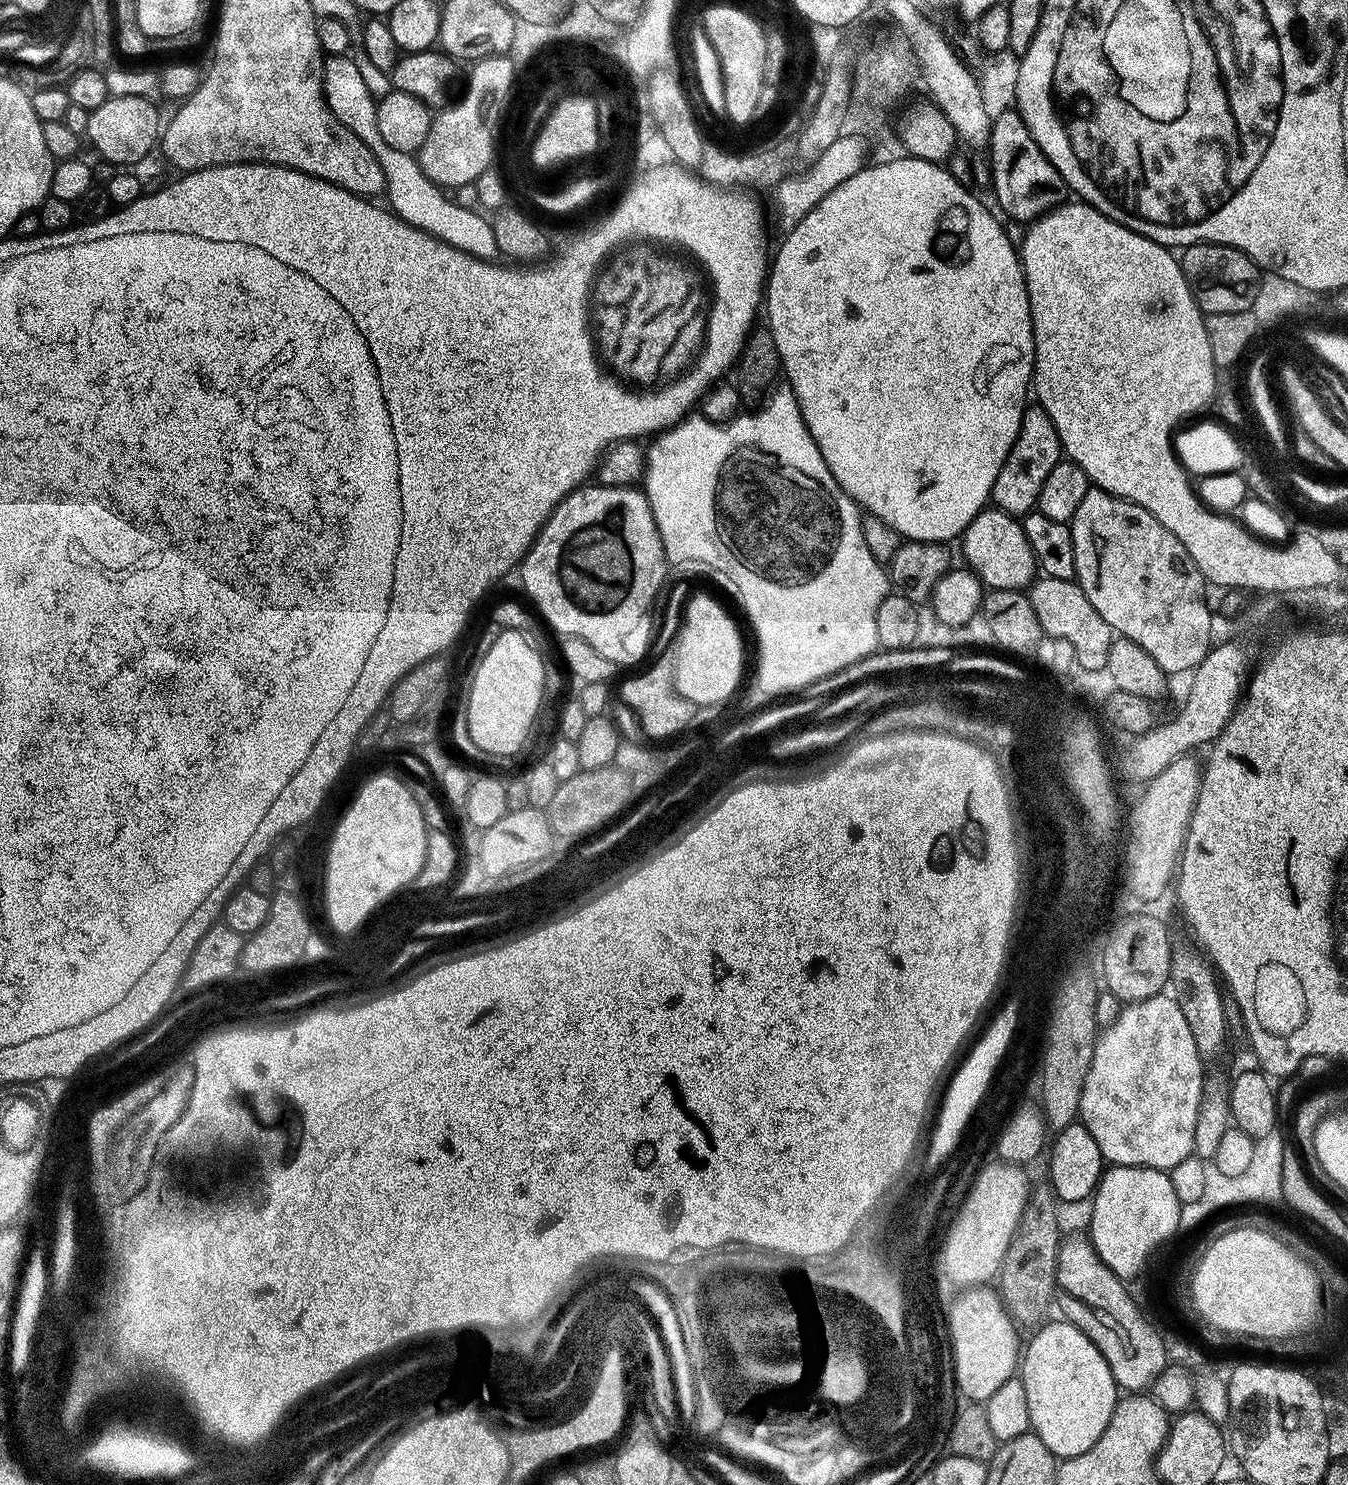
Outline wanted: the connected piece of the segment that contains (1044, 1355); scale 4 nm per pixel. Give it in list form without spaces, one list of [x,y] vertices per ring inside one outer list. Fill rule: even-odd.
[[[1056,1318],[1053,1324],[1052,1322],[1053,1320],[1036,1328],[1034,1332],[1036,1337],[1029,1344],[1027,1341],[1022,1352],[1018,1376],[1026,1386],[1026,1406],[1030,1406],[1031,1431],[1035,1432],[1038,1438],[1042,1438],[1042,1442],[1046,1442],[1053,1456],[1067,1458],[1090,1450],[1090,1446],[1098,1442],[1102,1430],[1106,1430],[1110,1422],[1110,1414],[1118,1399],[1118,1389],[1110,1374],[1110,1366],[1106,1366],[1094,1342],[1090,1342],[1090,1338],[1082,1334],[1082,1330],[1078,1330],[1063,1319]]]

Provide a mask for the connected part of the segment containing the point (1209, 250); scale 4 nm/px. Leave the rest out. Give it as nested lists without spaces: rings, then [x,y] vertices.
[[[1189,244],[1179,253],[1178,259],[1182,274],[1190,286],[1190,294],[1201,312],[1213,316],[1252,310],[1262,272],[1245,252],[1225,244]]]

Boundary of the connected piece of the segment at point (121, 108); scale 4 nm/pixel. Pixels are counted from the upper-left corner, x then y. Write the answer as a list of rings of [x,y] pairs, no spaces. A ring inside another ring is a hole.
[[[109,95],[108,100],[102,102],[102,106],[98,106],[97,109],[94,109],[92,111],[89,111],[87,113],[86,118],[88,118],[88,136],[86,132],[86,140],[88,143],[88,140],[90,143],[93,144],[94,147],[97,148],[98,151],[100,151],[100,156],[104,160],[109,160],[112,164],[118,164],[114,166],[131,166],[138,162],[140,158],[145,158],[148,153],[151,153],[153,149],[157,147],[158,141],[162,135],[162,116],[160,120],[160,112],[158,109],[155,108],[154,105],[152,105],[153,101],[149,99],[147,96],[140,96],[140,97],[116,97]]]

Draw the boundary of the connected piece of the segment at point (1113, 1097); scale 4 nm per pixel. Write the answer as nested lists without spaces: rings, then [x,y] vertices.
[[[1171,995],[1151,996],[1145,1000],[1139,1000],[1136,1004],[1121,1007],[1121,1009],[1121,1012],[1116,1016],[1116,1021],[1105,1032],[1103,1029],[1099,1033],[1094,1058],[1090,1062],[1090,1070],[1086,1074],[1086,1082],[1082,1086],[1079,1119],[1086,1126],[1086,1130],[1090,1130],[1090,1134],[1094,1134],[1094,1142],[1098,1142],[1098,1150],[1102,1150],[1105,1161],[1109,1165],[1121,1164],[1122,1166],[1170,1170],[1174,1166],[1178,1166],[1178,1162],[1182,1162],[1186,1157],[1193,1155],[1195,1123],[1198,1122],[1200,1100],[1204,1097],[1206,1065],[1200,1060],[1198,1047],[1195,1046],[1194,1035],[1190,1032],[1186,1017],[1179,1009],[1178,1002]]]

